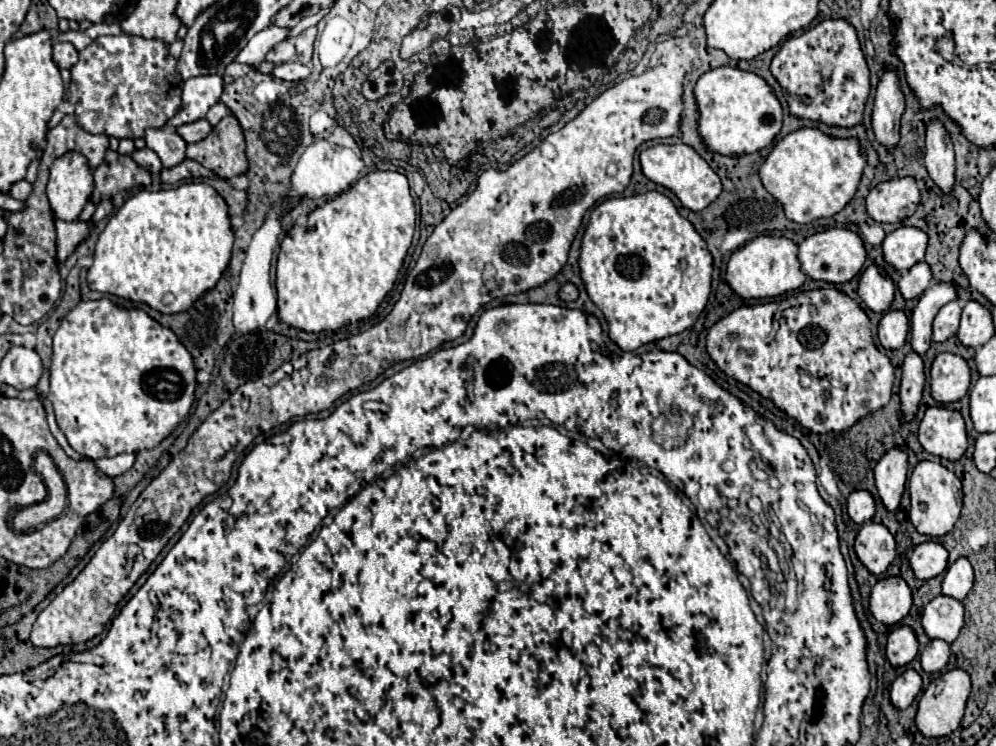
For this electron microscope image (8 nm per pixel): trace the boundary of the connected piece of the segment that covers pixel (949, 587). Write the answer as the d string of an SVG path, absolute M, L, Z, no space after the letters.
M958 558L954 564L948 566L942 582L942 594L952 596L956 600L962 600L974 582L974 570L968 562L968 558Z

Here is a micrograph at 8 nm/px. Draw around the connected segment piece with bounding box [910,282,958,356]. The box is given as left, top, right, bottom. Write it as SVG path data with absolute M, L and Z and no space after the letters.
M936 282L932 284L918 300L916 308L912 310L910 318L910 336L912 336L912 350L918 354L926 354L932 338L932 320L936 312L958 298L958 288L954 282Z

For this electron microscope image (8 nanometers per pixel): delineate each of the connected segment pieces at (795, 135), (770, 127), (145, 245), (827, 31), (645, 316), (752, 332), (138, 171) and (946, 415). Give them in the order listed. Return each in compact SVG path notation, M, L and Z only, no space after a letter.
M798 128L784 136L760 166L764 188L782 202L786 218L798 224L810 224L816 218L830 218L838 214L854 196L866 154L858 138L834 138L818 128Z
M714 68L698 78L696 84L696 102L700 108L698 132L704 138L706 146L724 156L752 154L776 138L782 128L782 106L768 82L748 70L740 68Z
M182 184L170 190L138 192L108 220L98 236L94 264L88 270L88 286L96 292L116 294L132 302L144 302L162 314L186 312L206 290L212 290L228 268L232 256L234 232L230 224L228 204L208 184Z
M838 18L816 24L800 36L788 38L770 64L772 74L788 94L790 112L832 126L854 126L862 122L864 104L870 94L870 70L860 48L856 28Z
M646 192L628 198L610 198L592 210L582 238L580 276L592 302L604 312L610 324L610 338L622 350L636 350L642 344L680 334L694 326L704 310L712 288L712 254L694 226L682 218L674 202L660 192Z
M818 288L818 290L808 290L802 292L804 296L800 296L800 304L786 304L782 302L766 302L766 304L756 304L756 306L742 306L734 312L730 312L728 316L724 316L722 320L718 320L710 332L708 332L708 354L712 356L712 360L720 366L720 370L724 370L728 376L740 380L742 384L754 388L758 394L762 394L764 398L770 398L780 410L784 410L788 416L796 418L802 426L806 426L808 430L816 432L816 434L826 434L830 430L846 430L850 426L854 426L862 416L880 410L884 404L888 404L890 396L892 396L892 384L894 384L894 366L890 362L890 358L878 350L874 338L872 338L872 330L870 330L870 318L868 314L860 308L860 304L856 300L852 300L848 294L836 290L836 288Z
M106 150L106 156L102 164L94 170L94 192L92 202L100 204L100 200L110 200L118 192L144 186L148 188L152 184L152 174L138 166L130 156L122 156L114 150Z
M932 406L920 422L920 444L926 452L944 460L958 460L968 448L964 416L946 406Z

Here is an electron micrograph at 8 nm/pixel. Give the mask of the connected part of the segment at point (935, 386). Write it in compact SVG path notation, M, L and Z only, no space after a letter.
M942 352L936 356L930 368L930 378L934 400L942 404L956 402L970 388L970 366L962 356Z

